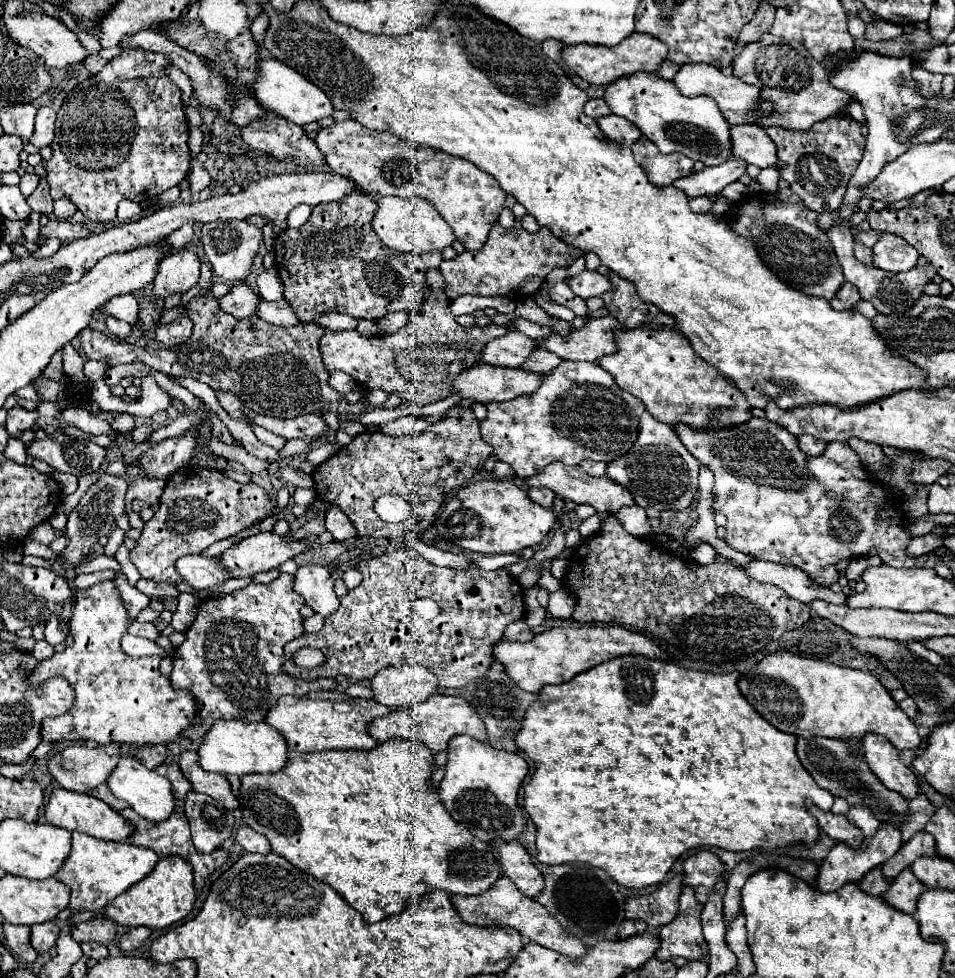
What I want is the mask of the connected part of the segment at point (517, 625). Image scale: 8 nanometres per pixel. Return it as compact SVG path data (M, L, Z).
M525 619L509 623L507 629L505 629L505 633L503 633L503 639L507 639L507 641L521 641L521 643L529 641L531 637L533 637L533 633L531 633L531 629L529 629L529 625L527 625Z

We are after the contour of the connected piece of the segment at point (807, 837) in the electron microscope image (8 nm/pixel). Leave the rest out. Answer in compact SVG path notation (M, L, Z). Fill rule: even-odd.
M625 655L625 657L617 657L617 659L611 659L611 661L605 661L589 671L583 671L579 675L575 675L571 681L567 683L561 683L561 685L547 685L541 689L541 693L537 695L537 701L529 707L529 713L525 713L525 719L523 719L523 727L521 731L517 733L515 737L515 743L519 749L523 749L533 761L535 761L535 773L533 773L533 779L531 783L525 787L525 809L529 813L529 817L533 819L535 827L537 827L537 859L545 865L563 865L563 863L587 863L587 865L593 865L593 867L599 867L603 869L605 873L609 873L609 877L613 881L617 881L619 885L623 887L631 887L631 889L643 889L643 887L649 887L649 885L657 885L665 879L667 871L671 869L671 865L675 863L675 859L679 859L685 851L689 849L695 849L695 847L703 847L703 845L709 845L709 847L719 847L719 849L725 849L725 851L733 851L733 853L739 853L739 851L751 851L751 849L757 849L757 847L763 847L763 849L777 849L777 847L789 847L789 845L795 845L795 843L803 843L805 847L811 847L817 837L819 837L819 827L817 827L817 821L815 817L807 811L805 807L805 801L811 799L819 809L823 811L829 811L831 805L833 805L833 795L825 789L821 789L813 777L809 777L809 773L805 773L803 765L799 763L797 755L795 755L795 743L797 739L793 735L787 735L787 733L781 733L777 731L771 723L767 723L749 703L747 699L741 695L739 687L737 687L737 681L739 681L739 671L733 671L733 673L705 673L705 671L695 671L695 669L685 669L685 667L679 667L675 663L661 663L661 661L655 661L655 659L649 659L649 657L641 657L641 655Z

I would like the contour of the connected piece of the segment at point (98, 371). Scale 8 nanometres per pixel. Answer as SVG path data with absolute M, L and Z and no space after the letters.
M87 361L83 373L85 373L85 377L89 381L97 381L97 379L103 377L103 371L106 371L109 367L109 365L101 361Z

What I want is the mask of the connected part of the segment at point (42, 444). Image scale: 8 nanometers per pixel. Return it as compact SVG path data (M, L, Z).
M47 435L45 439L33 441L27 455L43 459L61 473L73 473L81 477L99 471L99 465L103 463L107 449L83 437Z

